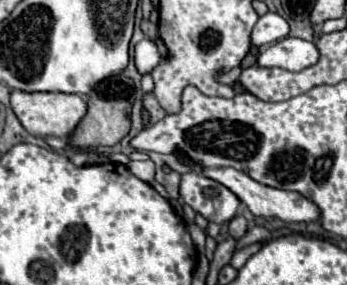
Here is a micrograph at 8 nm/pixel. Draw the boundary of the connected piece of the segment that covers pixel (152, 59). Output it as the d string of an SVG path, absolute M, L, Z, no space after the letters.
M144 37L140 43L136 43L136 47L134 47L134 65L136 65L140 75L152 73L152 69L158 63L160 63L160 53L158 53L158 47L152 39Z

